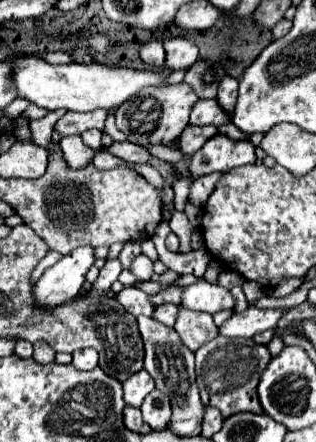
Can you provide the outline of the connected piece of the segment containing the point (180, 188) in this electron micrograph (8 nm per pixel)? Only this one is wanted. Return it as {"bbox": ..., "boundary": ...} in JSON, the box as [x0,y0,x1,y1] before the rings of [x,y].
{"bbox":[173,179,191,211],"boundary":[[[179,179],[173,183],[173,191],[175,191],[175,209],[177,211],[183,211],[183,203],[187,201],[187,195],[189,195],[189,185],[191,185],[191,179]]]}

